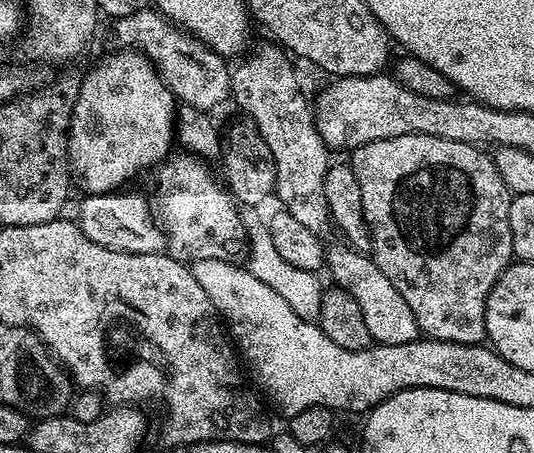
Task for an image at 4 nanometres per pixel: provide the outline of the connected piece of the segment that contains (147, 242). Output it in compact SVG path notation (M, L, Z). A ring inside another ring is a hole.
M114 191L82 198L79 224L87 239L111 249L122 249L125 253L159 253L166 248L166 237L155 220L154 210L139 194Z

